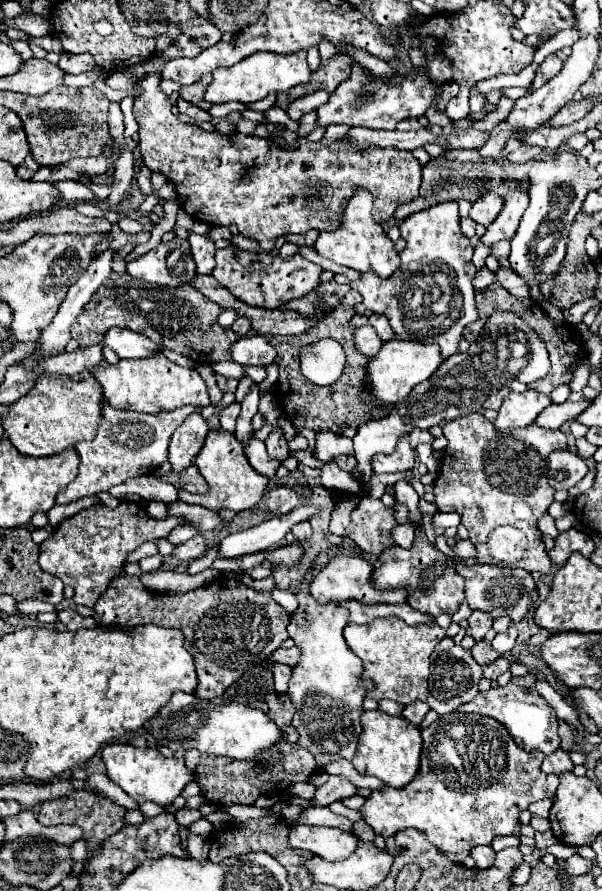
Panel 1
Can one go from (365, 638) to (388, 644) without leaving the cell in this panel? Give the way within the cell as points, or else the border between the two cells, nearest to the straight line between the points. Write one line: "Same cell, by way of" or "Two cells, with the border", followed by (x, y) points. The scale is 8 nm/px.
Same cell, by way of (376, 647)

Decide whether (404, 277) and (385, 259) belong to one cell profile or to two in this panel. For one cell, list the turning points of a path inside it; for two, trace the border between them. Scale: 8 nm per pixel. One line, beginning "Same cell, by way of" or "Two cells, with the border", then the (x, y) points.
Two cells, with the border (361, 274), (366, 271), (375, 271), (382, 279), (390, 277), (392, 273), (395, 273), (400, 268), (401, 259), (399, 254)

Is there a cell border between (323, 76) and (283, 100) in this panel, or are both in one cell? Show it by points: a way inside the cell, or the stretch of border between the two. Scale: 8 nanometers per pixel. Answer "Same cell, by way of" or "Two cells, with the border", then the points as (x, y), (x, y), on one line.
Same cell, by way of (304, 89)

